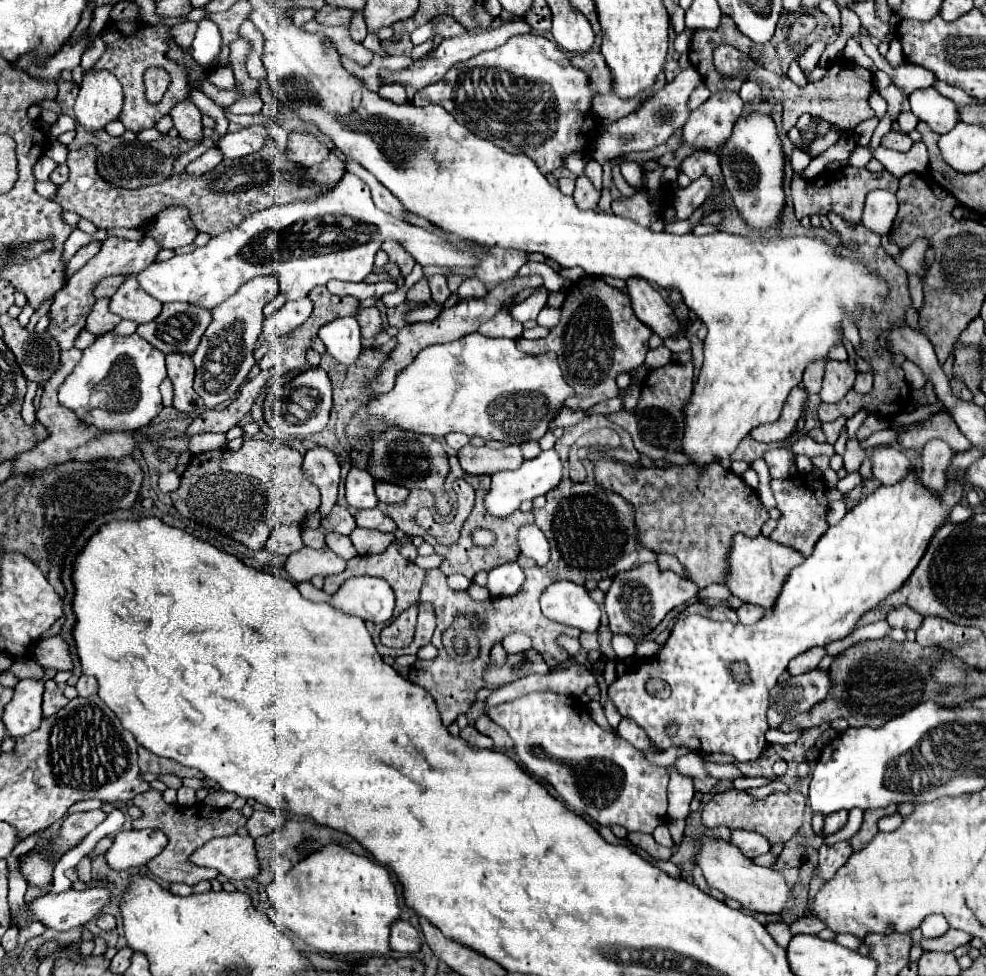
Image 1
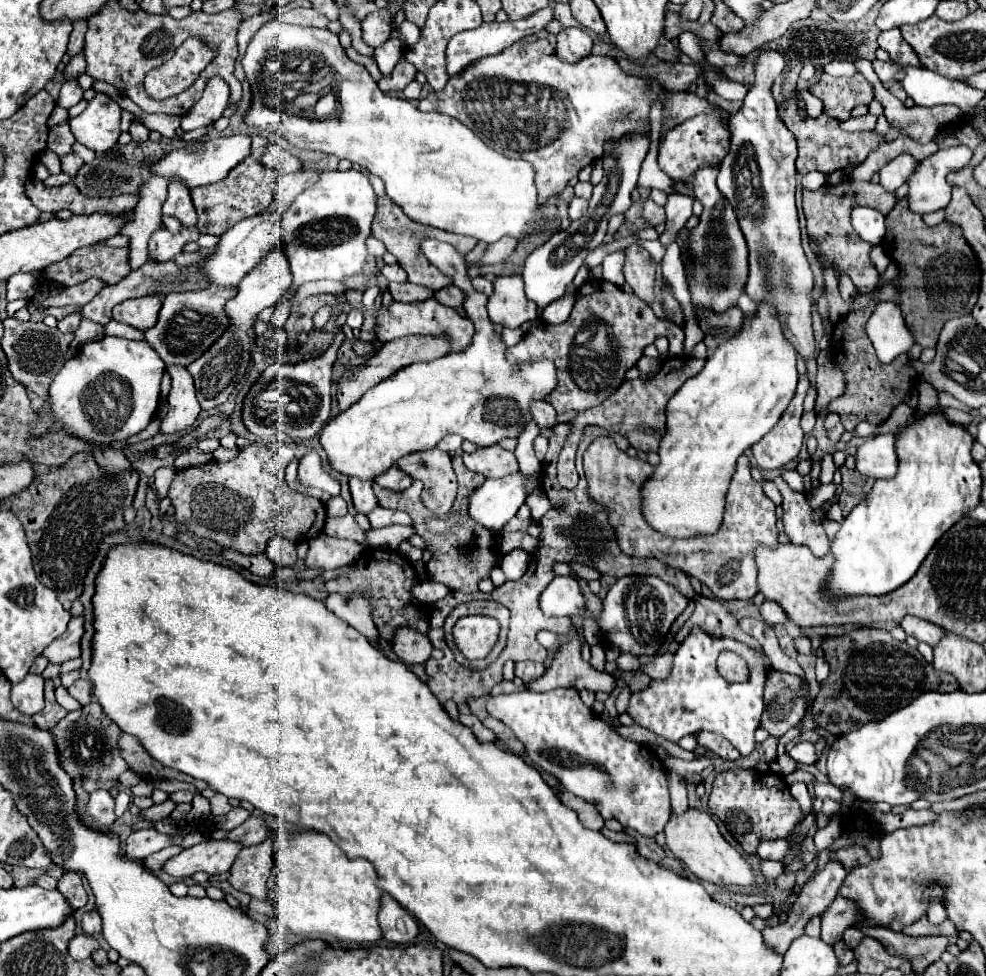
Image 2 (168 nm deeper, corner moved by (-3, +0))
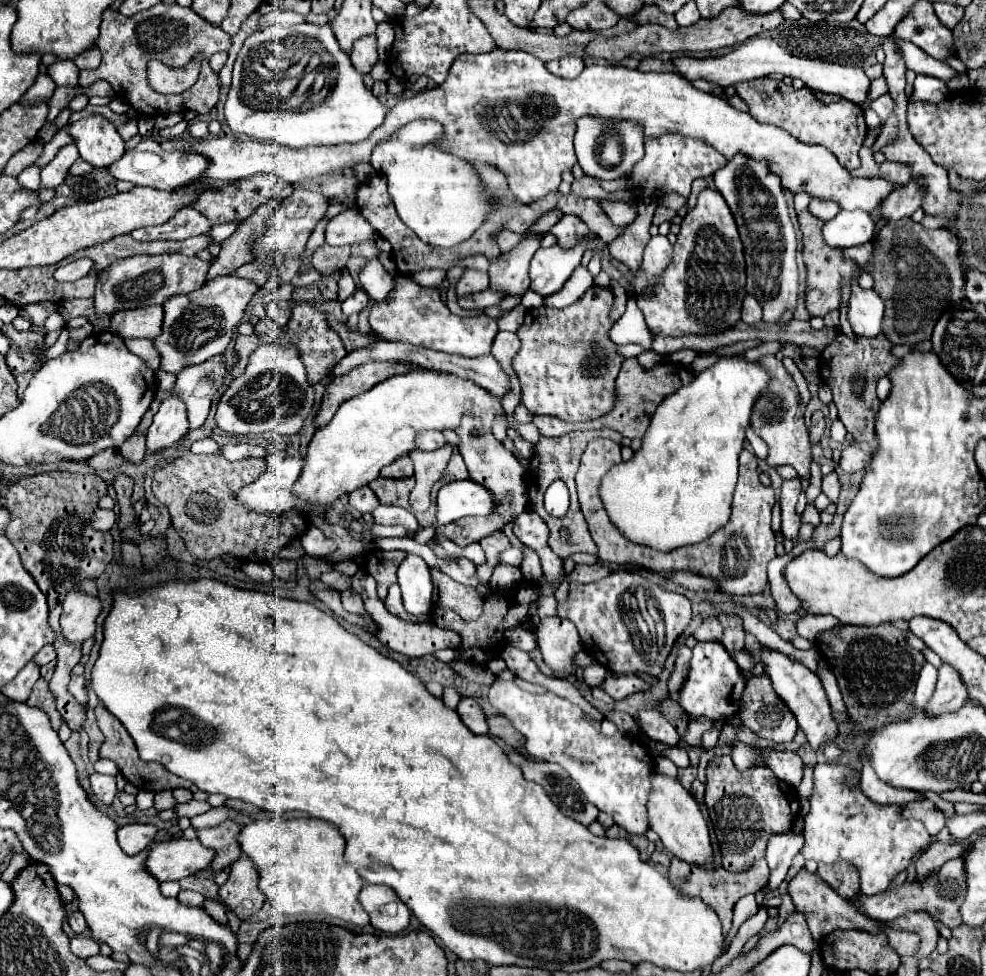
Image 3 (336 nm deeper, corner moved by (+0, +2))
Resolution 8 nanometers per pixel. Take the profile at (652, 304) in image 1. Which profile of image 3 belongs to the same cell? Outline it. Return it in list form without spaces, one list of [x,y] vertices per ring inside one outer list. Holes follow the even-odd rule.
[[[642,201],[638,203],[638,217],[634,223],[630,223],[610,245],[608,251],[614,259],[620,263],[628,265],[630,271],[636,271],[642,263],[642,251],[646,243],[650,241],[650,225],[652,225],[652,215],[656,209],[656,201]]]

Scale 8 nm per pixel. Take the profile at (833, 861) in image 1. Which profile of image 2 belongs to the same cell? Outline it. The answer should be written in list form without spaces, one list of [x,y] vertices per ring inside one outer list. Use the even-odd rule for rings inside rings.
[[[829,861],[819,873],[813,873],[813,875],[805,881],[805,885],[801,887],[799,897],[797,897],[797,901],[793,903],[793,907],[791,907],[791,911],[789,911],[789,915],[787,915],[787,921],[785,921],[783,925],[765,927],[765,929],[763,929],[765,943],[773,945],[773,949],[777,949],[777,953],[785,953],[785,951],[789,949],[791,941],[793,941],[795,937],[801,937],[801,935],[803,935],[805,923],[807,923],[813,915],[821,915],[823,909],[827,909],[827,907],[833,903],[833,899],[837,897],[837,891],[839,891],[839,887],[841,887],[845,875],[847,875],[847,871],[845,871],[845,867],[843,867],[839,861]]]

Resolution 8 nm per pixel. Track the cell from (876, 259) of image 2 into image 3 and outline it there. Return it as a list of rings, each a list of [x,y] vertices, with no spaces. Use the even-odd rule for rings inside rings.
[[[872,242],[851,248],[844,248],[843,256],[845,259],[855,259],[861,268],[866,267],[872,261]]]

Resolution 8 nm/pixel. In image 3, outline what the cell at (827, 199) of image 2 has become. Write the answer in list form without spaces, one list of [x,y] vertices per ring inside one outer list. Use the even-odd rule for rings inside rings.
[[[802,211],[798,217],[798,225],[802,231],[802,241],[804,241],[804,265],[806,265],[806,307],[812,317],[824,317],[828,311],[838,309],[840,305],[840,279],[852,279],[854,277],[854,263],[844,261],[840,249],[826,247],[822,243],[822,221],[818,221],[814,215],[808,211]]]

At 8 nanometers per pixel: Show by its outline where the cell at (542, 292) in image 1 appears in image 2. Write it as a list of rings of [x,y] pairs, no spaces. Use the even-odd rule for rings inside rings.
[[[637,135],[633,139],[629,137],[621,137],[617,143],[617,157],[605,159],[603,167],[605,167],[605,177],[599,185],[595,185],[593,189],[593,197],[589,201],[589,209],[585,213],[585,217],[573,221],[569,225],[569,229],[555,233],[545,245],[537,247],[525,261],[523,265],[523,279],[525,279],[525,293],[531,301],[537,303],[537,307],[545,309],[551,301],[559,299],[565,293],[565,287],[573,281],[577,269],[583,265],[583,259],[587,257],[587,253],[591,249],[595,249],[605,233],[607,233],[607,223],[609,217],[615,213],[625,213],[631,205],[631,191],[637,185],[637,177],[639,177],[639,169],[641,163],[649,151],[651,139],[645,135]]]

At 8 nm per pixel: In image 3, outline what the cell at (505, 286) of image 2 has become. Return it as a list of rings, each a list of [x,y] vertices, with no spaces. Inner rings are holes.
[[[528,233],[526,239],[522,239],[514,249],[508,253],[500,253],[498,259],[490,263],[488,275],[490,275],[490,287],[510,295],[510,297],[522,297],[530,287],[530,259],[540,249],[542,233]]]

